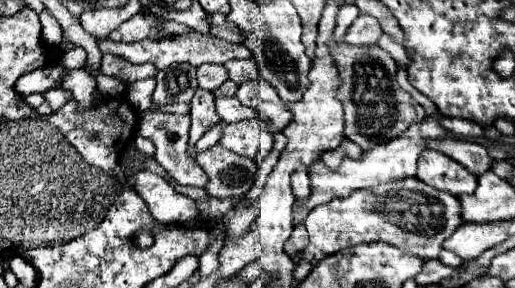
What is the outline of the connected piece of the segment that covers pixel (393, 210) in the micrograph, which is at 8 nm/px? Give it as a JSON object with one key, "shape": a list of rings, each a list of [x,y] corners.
{"shape":[[[407,177],[391,185],[359,189],[353,191],[353,195],[347,199],[333,199],[331,203],[315,207],[305,219],[309,245],[301,257],[309,259],[315,265],[327,255],[333,255],[347,247],[385,241],[405,253],[429,261],[439,257],[439,251],[443,251],[443,241],[461,225],[465,225],[465,219],[461,219],[461,203],[457,197],[433,189],[421,183],[417,177]]]}

